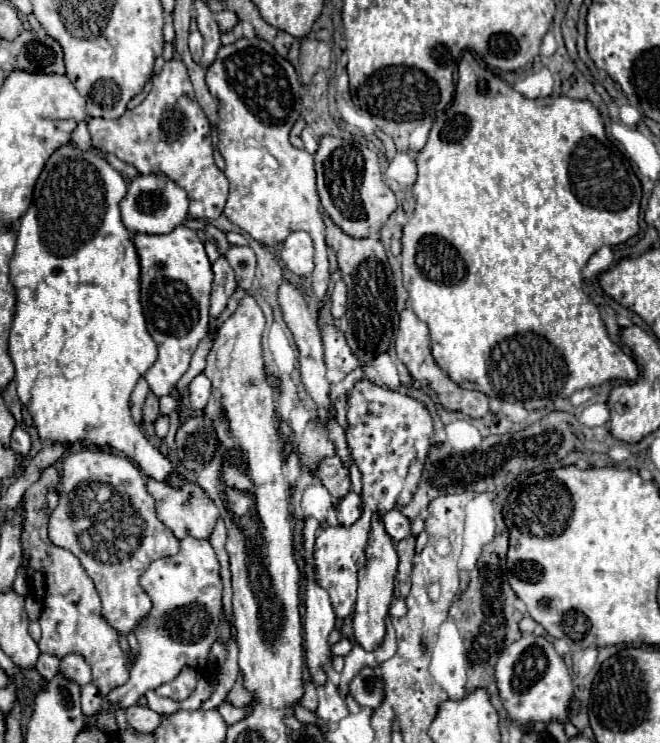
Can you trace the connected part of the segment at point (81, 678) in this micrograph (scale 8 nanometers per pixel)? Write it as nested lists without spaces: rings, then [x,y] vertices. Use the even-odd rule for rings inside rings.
[[[79,654],[65,656],[61,660],[61,672],[63,672],[63,676],[67,676],[67,680],[75,680],[75,684],[79,684],[79,686],[91,682],[91,670]]]

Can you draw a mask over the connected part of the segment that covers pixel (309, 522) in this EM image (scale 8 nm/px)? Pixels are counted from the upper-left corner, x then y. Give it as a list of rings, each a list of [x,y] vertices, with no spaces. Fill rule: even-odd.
[[[305,518],[305,528],[303,528],[303,534],[305,534],[305,560],[307,560],[307,588],[305,588],[305,658],[307,658],[307,668],[309,668],[309,674],[311,674],[311,680],[317,684],[317,686],[323,686],[327,684],[327,668],[331,666],[331,660],[333,660],[333,652],[331,652],[331,644],[329,644],[329,634],[331,630],[335,628],[335,614],[333,614],[333,608],[331,608],[331,600],[329,600],[329,594],[317,586],[315,578],[313,578],[313,542],[315,542],[315,534],[317,534],[317,528],[319,528],[319,522],[315,518]]]

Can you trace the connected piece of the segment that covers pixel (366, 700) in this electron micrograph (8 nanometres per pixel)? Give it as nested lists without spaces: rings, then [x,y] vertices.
[[[363,668],[351,680],[349,694],[355,698],[355,702],[359,706],[377,708],[379,702],[383,700],[383,682],[377,678],[377,686],[375,686],[375,670],[373,668]]]

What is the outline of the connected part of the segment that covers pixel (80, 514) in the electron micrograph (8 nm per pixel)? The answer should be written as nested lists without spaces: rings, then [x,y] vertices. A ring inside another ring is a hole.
[[[75,450],[71,452],[63,462],[63,474],[61,474],[61,500],[57,508],[51,512],[49,520],[49,538],[53,544],[73,552],[89,578],[95,584],[95,590],[101,598],[101,612],[107,624],[121,636],[127,636],[135,630],[139,620],[147,616],[151,610],[151,598],[147,592],[143,592],[139,584],[139,576],[149,568],[149,564],[163,556],[173,556],[179,552],[179,540],[175,534],[159,520],[155,512],[155,498],[147,492],[145,480],[139,472],[139,468],[129,460],[121,458],[103,450]]]

